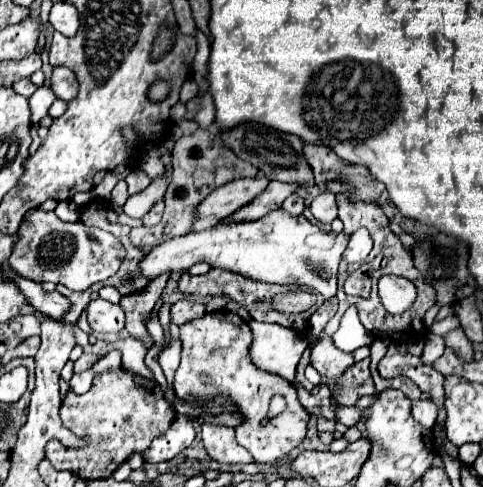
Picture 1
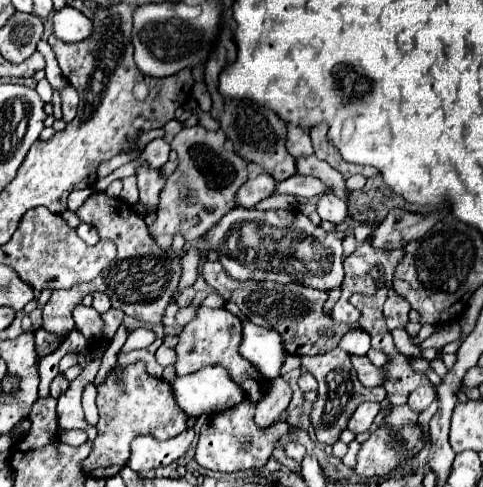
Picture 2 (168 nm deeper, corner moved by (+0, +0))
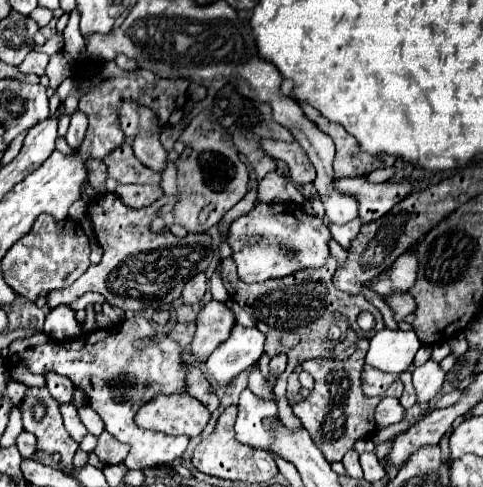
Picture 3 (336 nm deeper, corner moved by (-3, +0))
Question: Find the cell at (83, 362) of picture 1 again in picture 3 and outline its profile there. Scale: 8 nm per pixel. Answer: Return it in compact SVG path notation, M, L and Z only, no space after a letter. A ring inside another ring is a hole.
M49 373L47 375L47 389L59 403L69 403L73 399L73 383L69 377Z

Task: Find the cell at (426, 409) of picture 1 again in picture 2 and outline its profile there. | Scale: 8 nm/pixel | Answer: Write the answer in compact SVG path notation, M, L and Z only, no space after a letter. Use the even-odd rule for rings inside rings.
M420 385L418 389L414 389L408 397L408 405L414 411L424 411L432 401L436 399L436 387L432 385Z

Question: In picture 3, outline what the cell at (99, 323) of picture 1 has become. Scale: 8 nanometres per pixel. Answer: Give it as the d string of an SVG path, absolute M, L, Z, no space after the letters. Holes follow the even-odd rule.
M59 305L47 313L43 331L57 341L69 341L81 336L81 328L75 319L75 311L69 305Z

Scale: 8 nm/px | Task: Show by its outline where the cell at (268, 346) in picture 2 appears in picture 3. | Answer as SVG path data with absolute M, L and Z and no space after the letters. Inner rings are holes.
M235 325L231 337L219 345L205 363L207 375L219 389L229 387L229 383L245 369L255 365L265 353L265 335L255 327Z

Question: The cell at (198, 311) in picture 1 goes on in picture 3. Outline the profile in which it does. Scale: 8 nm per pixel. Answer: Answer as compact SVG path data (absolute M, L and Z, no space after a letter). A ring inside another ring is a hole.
M205 273L195 275L195 277L185 285L185 289L183 289L183 293L181 293L183 303L187 303L187 305L199 303L199 301L203 299L203 295L205 295L205 289L207 289L207 277L205 277Z

